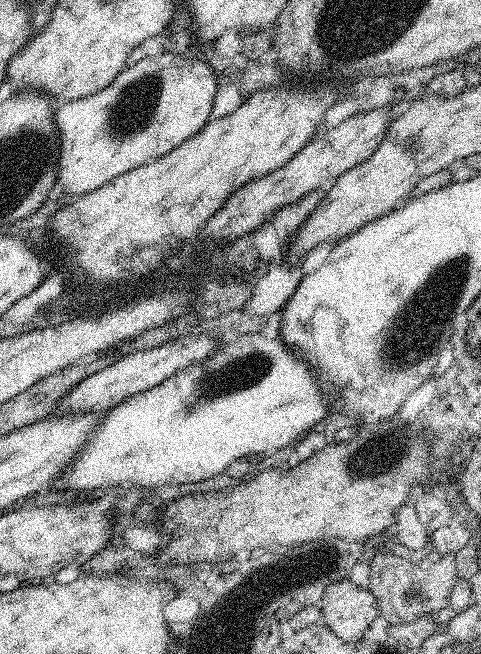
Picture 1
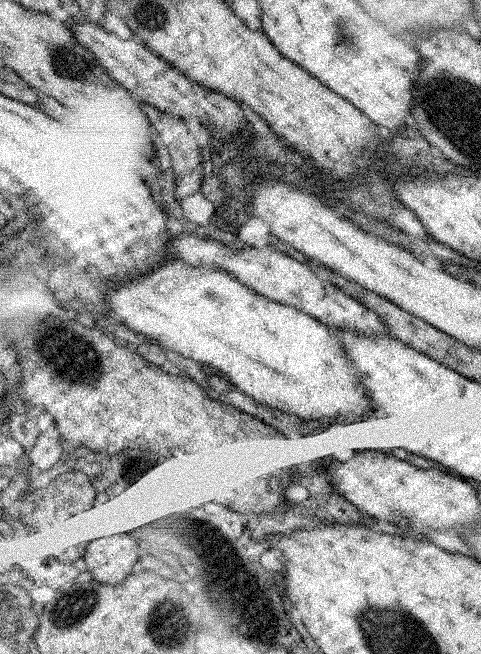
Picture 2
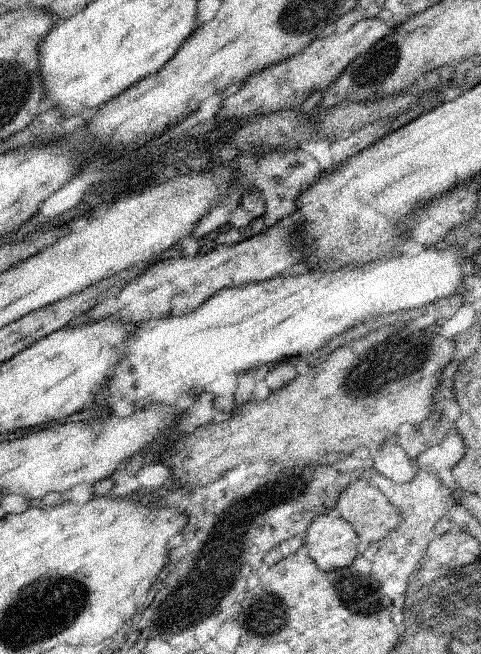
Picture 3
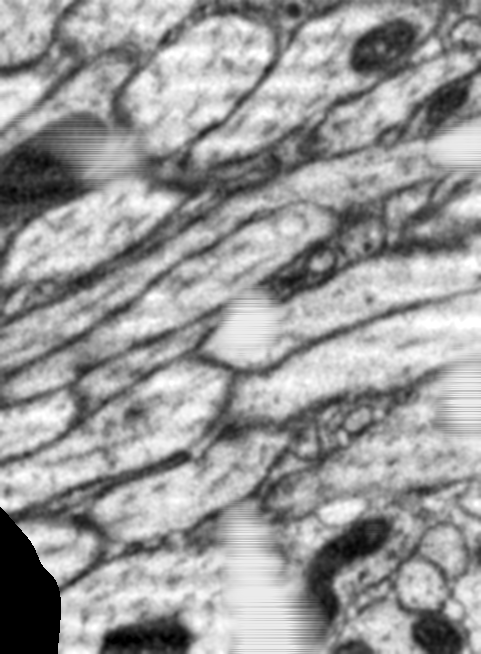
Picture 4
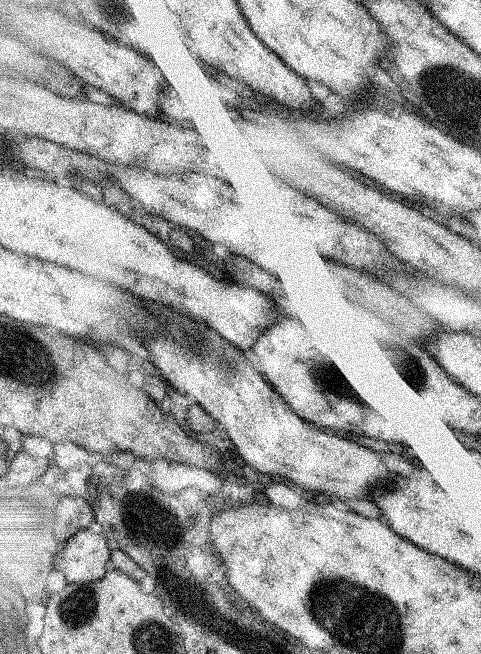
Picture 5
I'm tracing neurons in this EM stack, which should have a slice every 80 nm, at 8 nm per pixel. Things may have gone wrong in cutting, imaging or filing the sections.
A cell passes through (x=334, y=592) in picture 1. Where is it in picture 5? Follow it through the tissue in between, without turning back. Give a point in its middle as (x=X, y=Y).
(x=84, y=558)

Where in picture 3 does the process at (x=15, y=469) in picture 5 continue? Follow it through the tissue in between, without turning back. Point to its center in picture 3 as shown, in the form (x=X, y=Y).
(x=389, y=462)

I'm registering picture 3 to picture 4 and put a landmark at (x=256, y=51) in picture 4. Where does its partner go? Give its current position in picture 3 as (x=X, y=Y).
(x=192, y=2)

